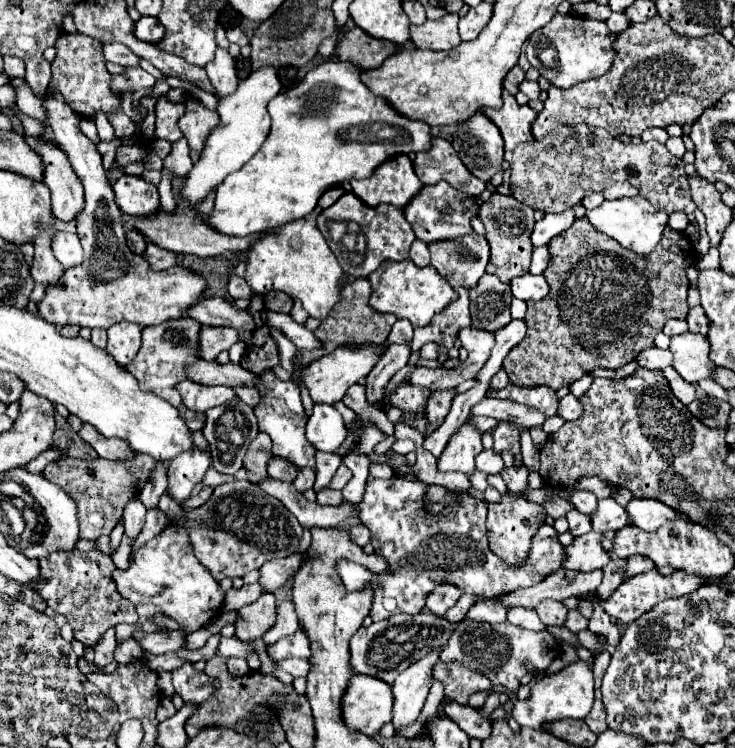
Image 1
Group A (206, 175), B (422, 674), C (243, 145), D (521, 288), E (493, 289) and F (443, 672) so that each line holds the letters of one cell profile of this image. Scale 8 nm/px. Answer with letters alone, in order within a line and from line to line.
A C
B
D
E
F

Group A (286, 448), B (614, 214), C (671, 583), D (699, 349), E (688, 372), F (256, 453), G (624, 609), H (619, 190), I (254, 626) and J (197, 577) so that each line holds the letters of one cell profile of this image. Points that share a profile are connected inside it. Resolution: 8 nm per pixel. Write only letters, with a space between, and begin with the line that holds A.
A
B
C G
D E
F
H
I
J

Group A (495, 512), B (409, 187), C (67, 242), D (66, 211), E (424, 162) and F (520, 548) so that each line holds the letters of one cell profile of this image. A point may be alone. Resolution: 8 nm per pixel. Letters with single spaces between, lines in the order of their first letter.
A F
B
C
D
E

